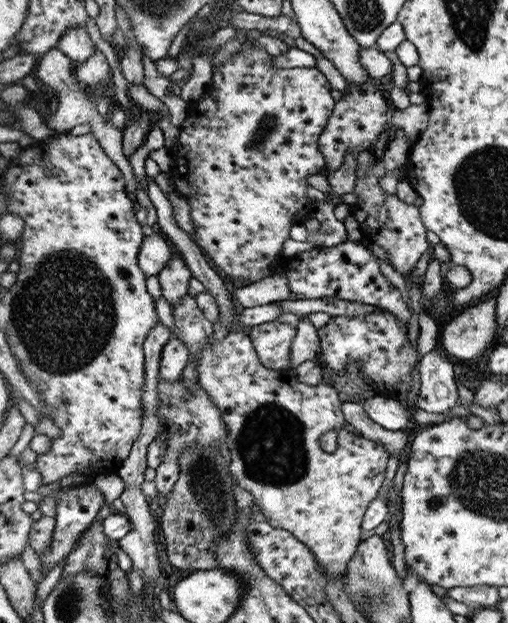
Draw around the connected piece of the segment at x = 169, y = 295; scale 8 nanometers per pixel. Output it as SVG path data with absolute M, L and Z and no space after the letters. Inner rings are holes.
M171 252L165 266L156 274L160 284L162 297L169 303L176 303L187 295L188 280L191 278L189 269L177 253Z

